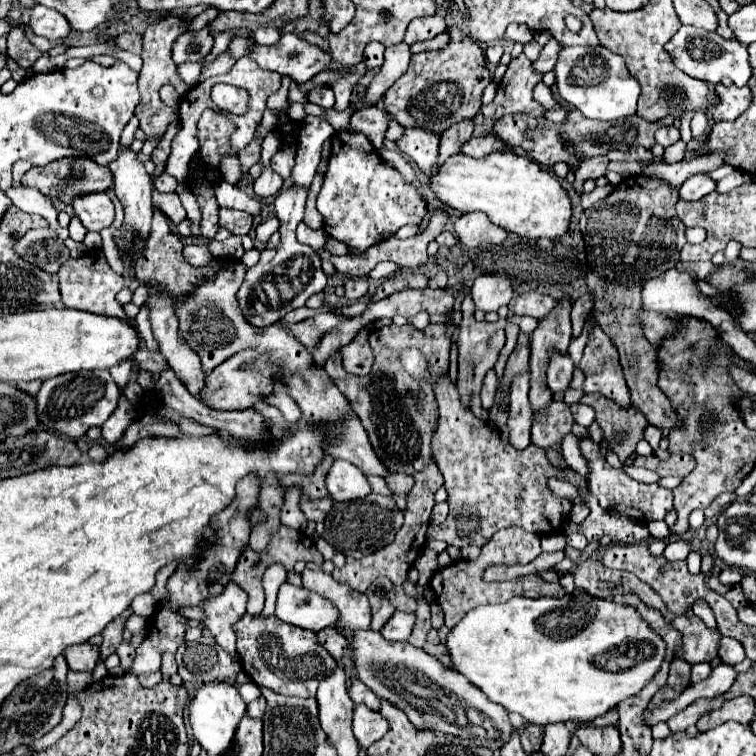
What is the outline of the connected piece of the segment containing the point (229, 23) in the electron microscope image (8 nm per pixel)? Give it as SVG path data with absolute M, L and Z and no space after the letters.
M220 12L215 20L209 23L209 27L215 32L224 32L232 28L240 28L244 24L243 15L240 12Z

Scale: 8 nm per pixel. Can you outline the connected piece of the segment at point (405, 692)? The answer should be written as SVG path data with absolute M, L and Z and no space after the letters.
M371 629L355 631L349 641L349 649L353 653L357 677L381 701L391 701L391 705L407 713L415 729L457 735L461 739L479 739L479 743L487 749L501 749L511 739L515 727L511 725L507 711L489 701L475 685L463 679L463 675L443 667L423 649L409 643L387 641L379 635L379 631Z

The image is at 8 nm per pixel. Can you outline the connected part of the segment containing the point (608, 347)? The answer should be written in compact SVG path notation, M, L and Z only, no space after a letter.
M599 325L589 329L587 347L579 367L585 373L583 393L601 393L617 405L629 407L631 401L623 369L619 365L619 353Z

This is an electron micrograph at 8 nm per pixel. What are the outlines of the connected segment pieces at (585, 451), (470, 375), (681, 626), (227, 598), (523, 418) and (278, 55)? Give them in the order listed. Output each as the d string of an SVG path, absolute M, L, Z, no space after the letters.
M581 439L579 441L579 449L581 455L587 461L589 467L589 475L587 475L587 483L589 483L589 491L599 499L599 505L603 509L611 509L611 511L619 511L629 515L631 519L637 521L653 521L653 519L663 519L667 511L671 511L673 507L673 491L671 489L663 489L657 483L639 483L633 477L629 477L623 469L615 469L611 467L605 457L599 453L599 445L593 439Z
M467 295L463 301L463 307L461 307L463 319L459 323L461 333L457 339L457 345L459 345L459 383L457 383L457 387L459 387L459 395L461 395L461 401L465 407L469 407L469 393L481 389L481 381L483 381L485 373L495 365L497 355L506 340L506 319L498 319L494 323L485 323L485 321L479 323L479 321L475 321L473 311L475 311L475 305L471 301L471 295Z
M675 617L671 621L673 629L679 629L679 633L683 635L681 647L675 651L675 657L695 665L695 663L703 663L703 661L711 661L713 657L717 657L717 649L719 649L719 639L721 633L717 629L709 629L703 625L703 621L699 617Z
M233 581L227 583L227 589L219 597L209 597L201 609L205 613L203 625L211 631L215 641L235 659L235 633L231 625L239 621L245 615L245 605L247 605L247 593L239 589Z
M529 373L515 375L511 381L511 411L509 411L509 443L515 449L525 449L531 443L531 403L529 403Z
M283 33L279 43L273 47L255 45L249 55L259 63L261 69L277 71L299 85L323 71L331 59L319 47L301 41L295 33Z

